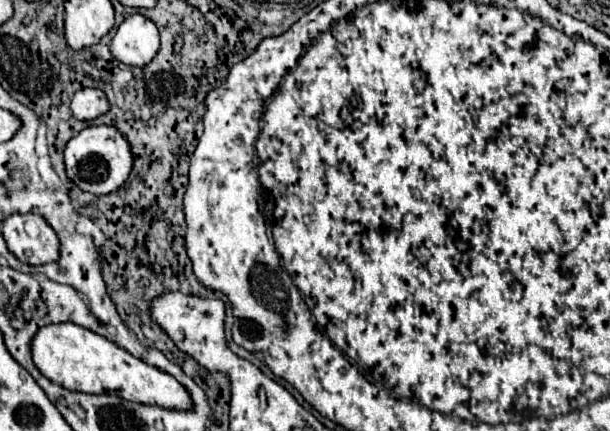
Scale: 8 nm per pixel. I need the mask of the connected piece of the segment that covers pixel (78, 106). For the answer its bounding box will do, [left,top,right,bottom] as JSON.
[71,88,111,120]

